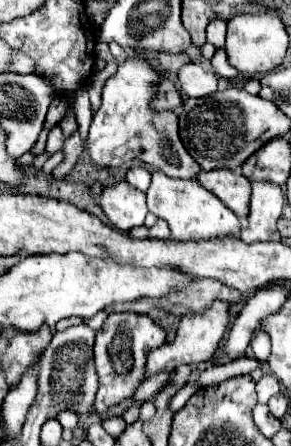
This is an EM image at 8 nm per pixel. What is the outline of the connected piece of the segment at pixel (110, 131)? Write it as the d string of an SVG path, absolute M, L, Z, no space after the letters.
M128 58L126 62L122 62L118 66L118 72L112 78L108 78L108 82L104 84L104 90L102 90L102 106L94 114L94 120L92 120L90 132L88 132L88 140L86 140L88 154L96 166L120 166L124 162L138 158L144 164L150 164L156 170L162 170L164 174L168 174L172 178L194 178L196 174L200 174L202 168L186 152L186 148L182 146L182 140L178 136L178 114L174 110L156 112L150 108L150 104L154 100L154 88L158 88L158 84L160 84L160 72L144 58Z

